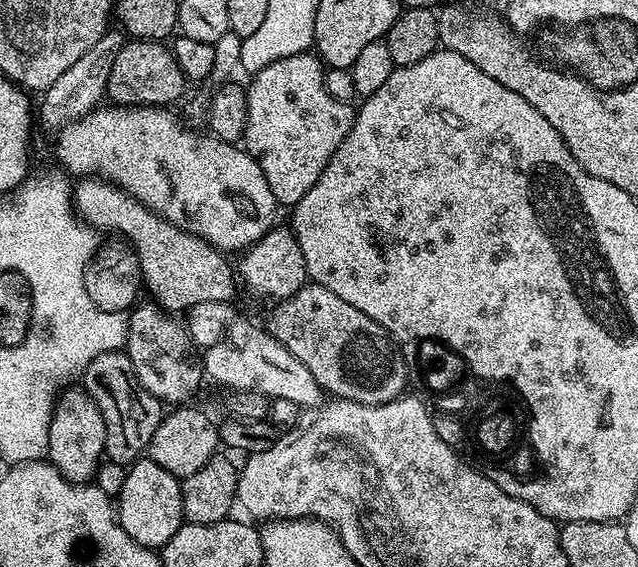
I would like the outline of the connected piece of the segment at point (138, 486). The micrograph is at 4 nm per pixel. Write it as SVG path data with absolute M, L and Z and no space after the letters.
M149 457L137 459L128 468L122 491L117 496L117 518L133 541L154 551L161 549L185 522L181 481Z

